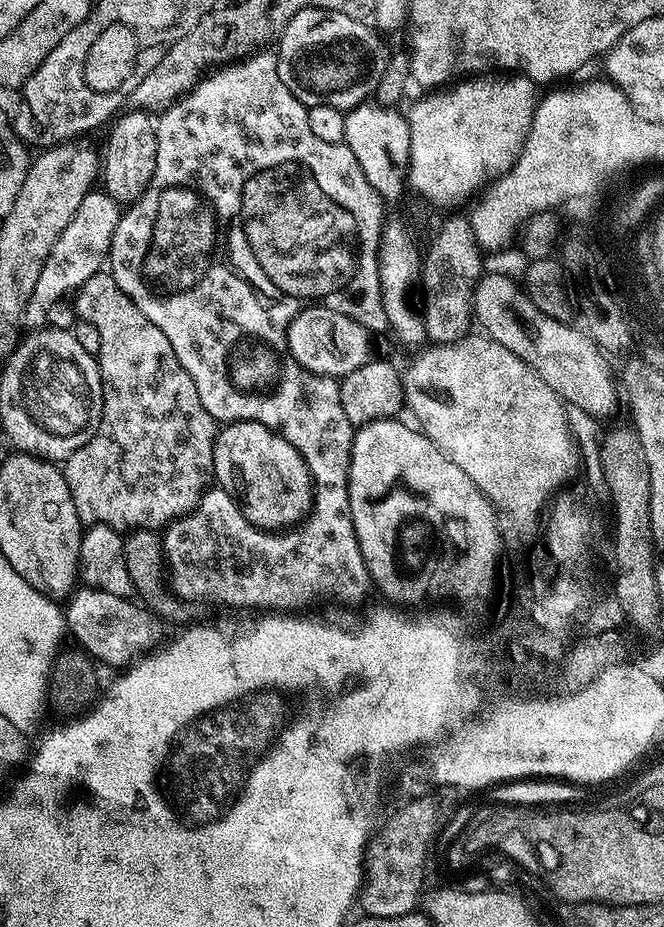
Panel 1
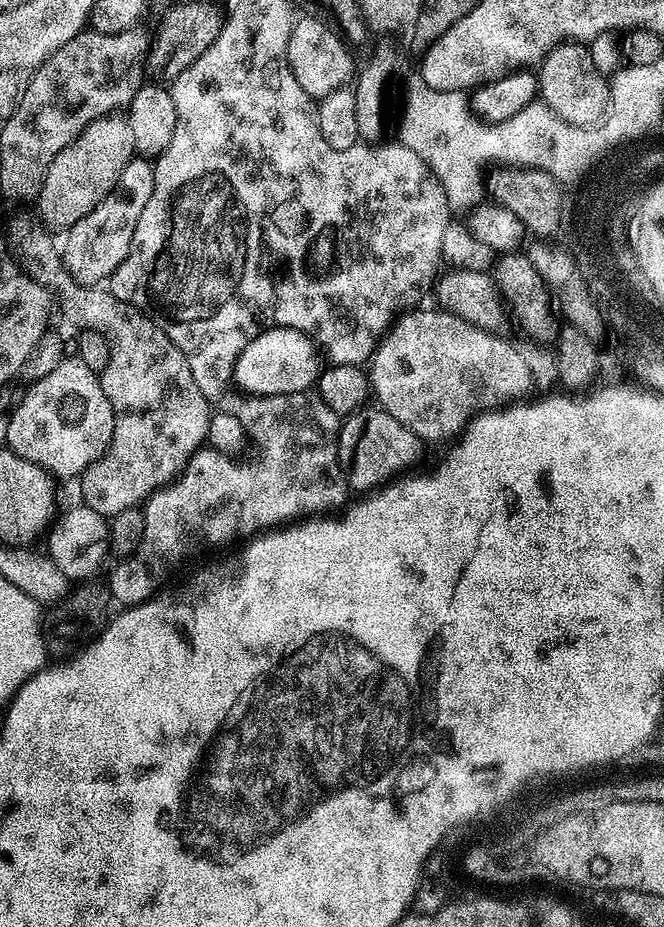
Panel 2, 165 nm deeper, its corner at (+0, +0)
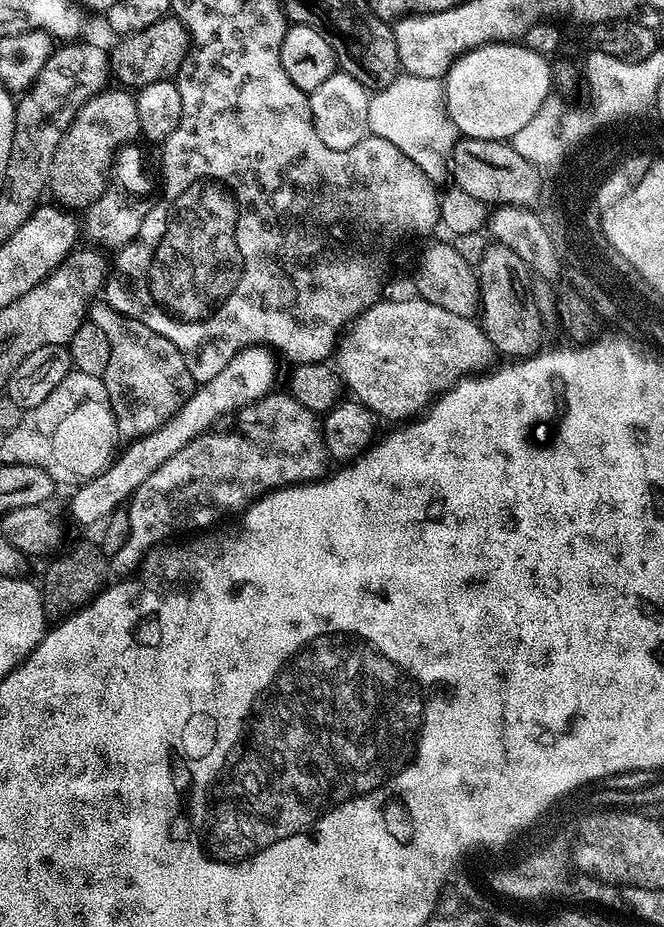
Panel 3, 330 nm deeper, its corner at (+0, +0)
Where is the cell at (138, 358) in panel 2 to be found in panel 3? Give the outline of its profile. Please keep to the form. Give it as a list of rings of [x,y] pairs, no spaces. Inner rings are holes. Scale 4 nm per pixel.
[[[103,302],[93,303],[90,323],[98,326],[98,330],[102,330],[110,342],[110,362],[106,362],[102,379],[116,419],[117,433],[121,437],[135,438],[160,428],[189,400],[194,391],[192,375],[178,346],[174,346],[170,338],[154,334],[150,326],[118,314]]]

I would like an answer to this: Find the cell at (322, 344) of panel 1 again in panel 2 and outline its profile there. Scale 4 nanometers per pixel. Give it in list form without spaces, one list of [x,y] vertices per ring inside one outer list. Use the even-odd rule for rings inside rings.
[[[269,326],[248,343],[234,365],[234,384],[241,393],[253,396],[285,396],[308,392],[319,381],[321,353],[313,338],[298,329]]]

